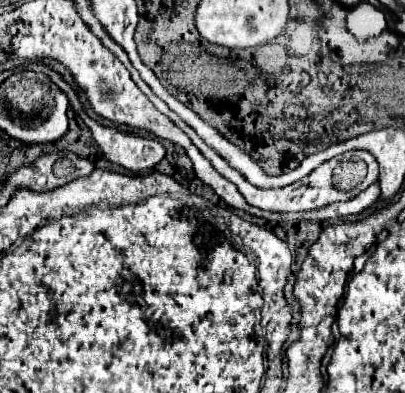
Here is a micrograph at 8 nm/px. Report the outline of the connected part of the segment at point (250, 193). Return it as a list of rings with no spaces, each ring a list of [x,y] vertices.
[[[182,120],[180,130],[184,130],[190,140],[194,142],[194,146],[202,152],[202,156],[206,160],[210,160],[210,164],[218,170],[218,174],[222,174],[224,178],[228,178],[232,184],[238,186],[240,194],[252,204],[258,206],[262,210],[270,210],[270,212],[300,212],[300,210],[312,210],[312,208],[320,208],[332,202],[340,202],[340,200],[348,200],[354,198],[356,194],[360,194],[364,188],[368,188],[370,184],[374,184],[378,180],[378,162],[366,152],[366,150],[350,150],[340,154],[338,158],[330,158],[328,162],[324,162],[322,166],[318,166],[316,170],[312,170],[308,176],[304,176],[302,180],[284,186],[284,188],[276,188],[276,190],[262,190],[252,186],[238,170],[234,170],[232,166],[228,166],[210,146],[206,146],[206,142]]]

